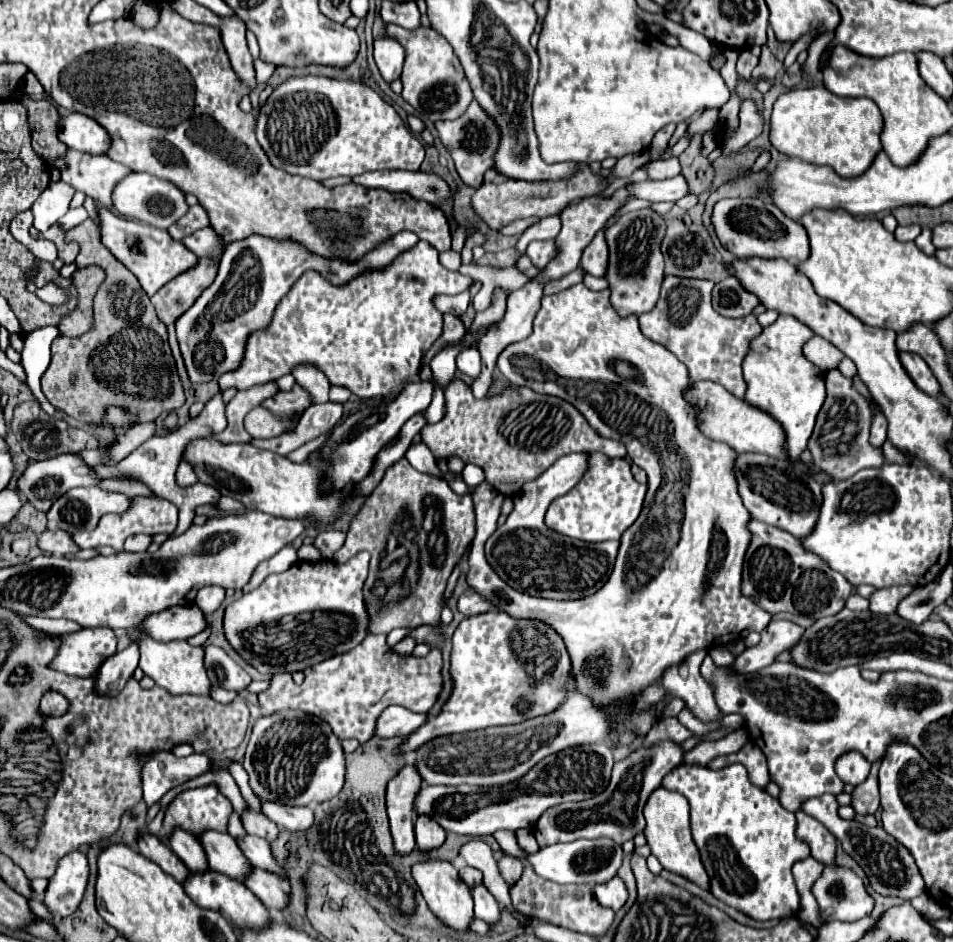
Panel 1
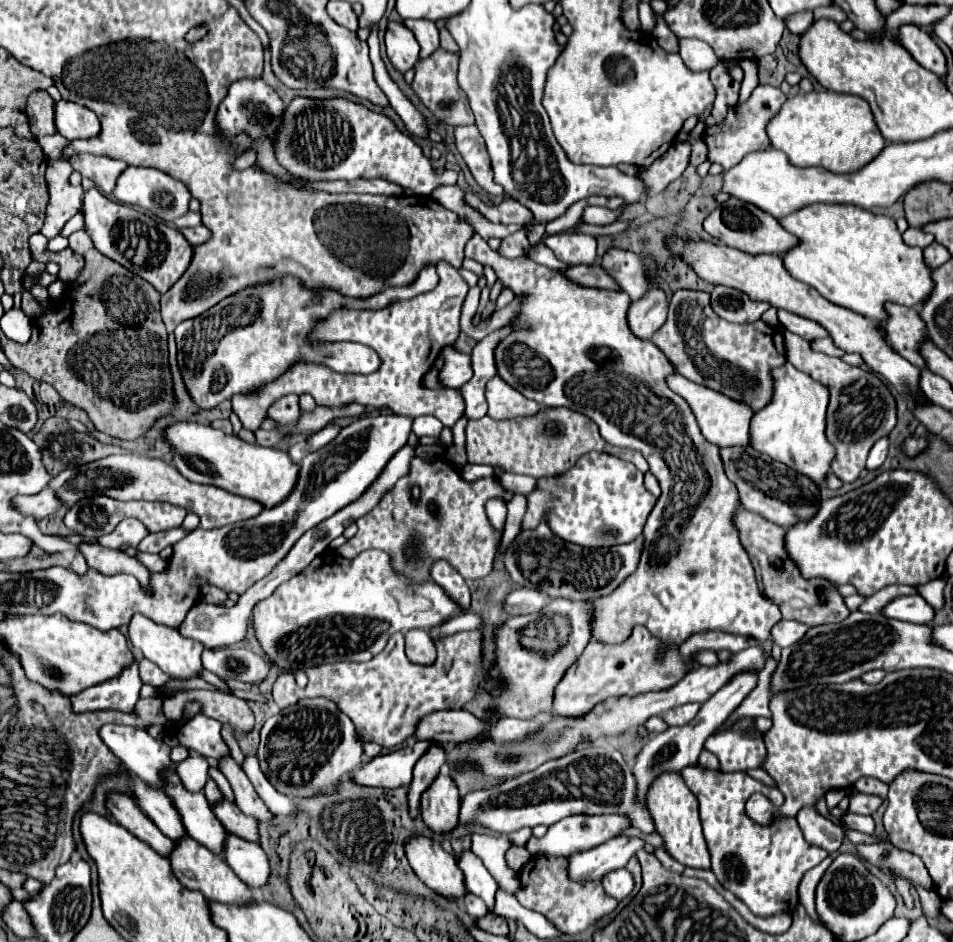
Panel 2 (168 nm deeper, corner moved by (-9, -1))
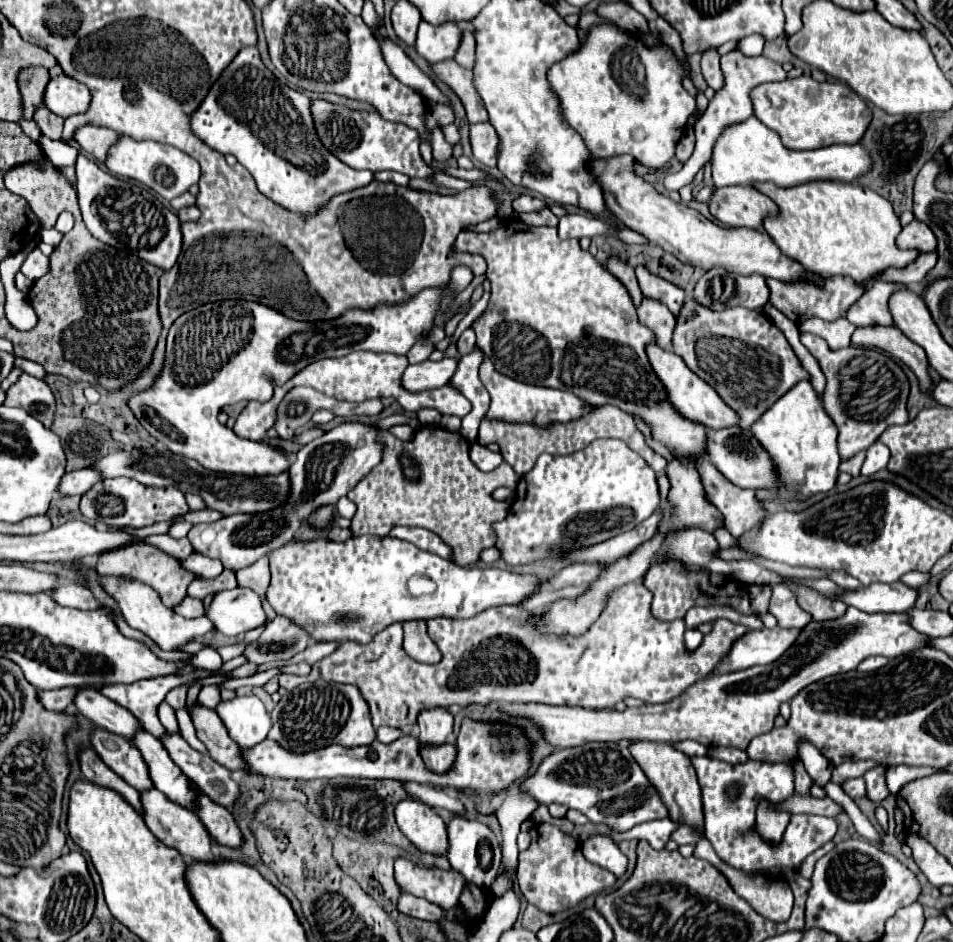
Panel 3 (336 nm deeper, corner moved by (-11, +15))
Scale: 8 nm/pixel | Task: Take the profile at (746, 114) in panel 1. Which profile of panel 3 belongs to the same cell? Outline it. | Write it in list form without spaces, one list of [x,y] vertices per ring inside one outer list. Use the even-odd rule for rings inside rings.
[[[733,50],[725,56],[721,56],[721,70],[725,74],[725,86],[715,94],[715,98],[709,102],[707,110],[703,112],[703,116],[697,120],[697,124],[693,128],[695,136],[697,136],[697,144],[695,144],[695,152],[691,154],[691,158],[685,162],[685,166],[679,172],[665,176],[665,188],[667,190],[679,190],[681,186],[689,184],[693,180],[693,176],[697,174],[697,170],[711,160],[713,144],[717,142],[717,136],[721,136],[721,132],[725,132],[725,128],[729,128],[733,124],[741,124],[741,120],[747,120],[749,116],[755,114],[753,104],[749,100],[751,88],[765,84],[765,82],[775,82],[775,80],[787,78],[787,72],[781,68],[781,64],[767,60],[765,56],[749,58],[749,56],[743,56],[739,50]]]

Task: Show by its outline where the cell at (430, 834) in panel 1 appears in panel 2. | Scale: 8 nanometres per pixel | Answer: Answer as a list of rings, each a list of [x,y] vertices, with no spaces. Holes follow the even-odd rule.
[[[439,774],[421,794],[421,816],[425,824],[439,834],[455,828],[459,820],[459,790],[451,776]]]

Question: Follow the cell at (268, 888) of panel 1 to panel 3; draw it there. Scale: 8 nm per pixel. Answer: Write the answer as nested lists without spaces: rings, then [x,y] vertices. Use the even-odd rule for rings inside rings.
[[[197,790],[197,794],[199,794],[197,816],[201,818],[201,822],[205,824],[205,828],[213,836],[213,840],[227,846],[227,848],[239,850],[245,838],[241,836],[241,828],[237,828],[233,814],[227,808],[211,802],[203,792]]]

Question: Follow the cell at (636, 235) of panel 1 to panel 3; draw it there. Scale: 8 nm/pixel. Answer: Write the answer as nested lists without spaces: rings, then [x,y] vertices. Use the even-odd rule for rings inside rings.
[[[645,296],[637,308],[637,318],[643,326],[655,332],[655,338],[657,338],[655,342],[661,348],[671,350],[671,334],[675,328],[675,316],[669,312],[669,308],[665,308],[665,304]]]

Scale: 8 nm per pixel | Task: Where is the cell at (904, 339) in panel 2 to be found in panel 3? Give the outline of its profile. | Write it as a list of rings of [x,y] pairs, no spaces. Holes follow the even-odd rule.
[[[873,282],[869,292],[865,292],[853,308],[847,312],[847,320],[855,326],[895,326],[893,316],[889,312],[889,296],[901,288],[907,288],[905,284],[897,282]]]

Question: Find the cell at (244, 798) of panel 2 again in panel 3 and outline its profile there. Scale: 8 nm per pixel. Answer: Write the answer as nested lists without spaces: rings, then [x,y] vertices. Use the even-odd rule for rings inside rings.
[[[197,704],[191,712],[191,718],[197,738],[207,746],[209,756],[231,772],[245,772],[245,768],[241,768],[241,748],[237,748],[235,740],[229,736],[225,724],[221,724],[217,712],[209,712]]]

